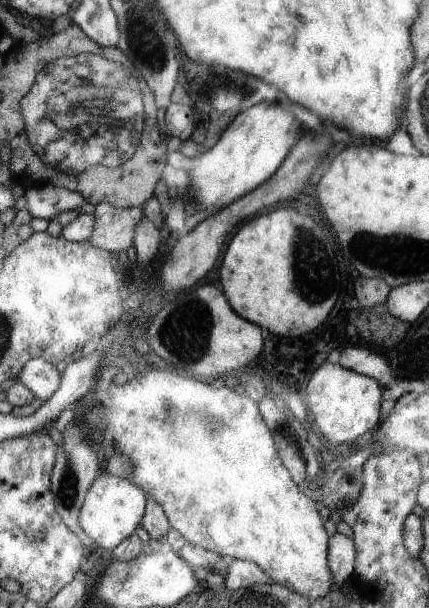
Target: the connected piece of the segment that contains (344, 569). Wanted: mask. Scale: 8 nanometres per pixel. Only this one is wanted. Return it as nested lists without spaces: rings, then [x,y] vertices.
[[[342,533],[332,535],[329,559],[334,575],[334,589],[341,589],[345,582],[353,577],[355,571],[356,551],[354,541],[346,535],[342,535]]]

